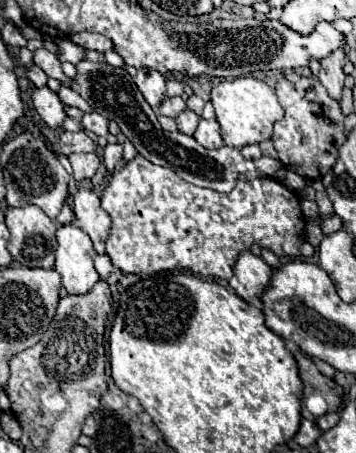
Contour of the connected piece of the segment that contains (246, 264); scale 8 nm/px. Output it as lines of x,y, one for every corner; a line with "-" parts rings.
246,251
238,257
234,275
228,283
242,299
250,301
262,297
262,293
270,285
270,279
272,279
272,267
268,267
262,261
262,257
256,257
250,251

